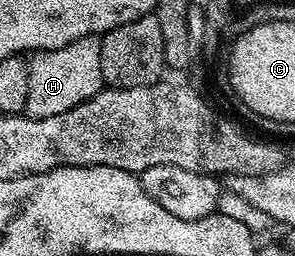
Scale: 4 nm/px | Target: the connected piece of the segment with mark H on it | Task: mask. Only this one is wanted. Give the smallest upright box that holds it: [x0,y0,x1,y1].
[24,37,105,119]

